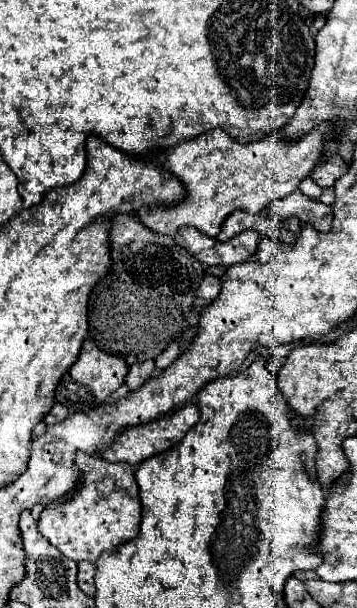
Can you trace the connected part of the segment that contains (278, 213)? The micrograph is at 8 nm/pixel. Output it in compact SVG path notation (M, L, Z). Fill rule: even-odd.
M299 192L290 194L275 204L270 204L268 209L271 211L272 219L279 222L291 216L297 216L303 224L311 224L321 232L327 232L332 227L333 212L331 212L331 206L309 200L307 196L303 196Z

